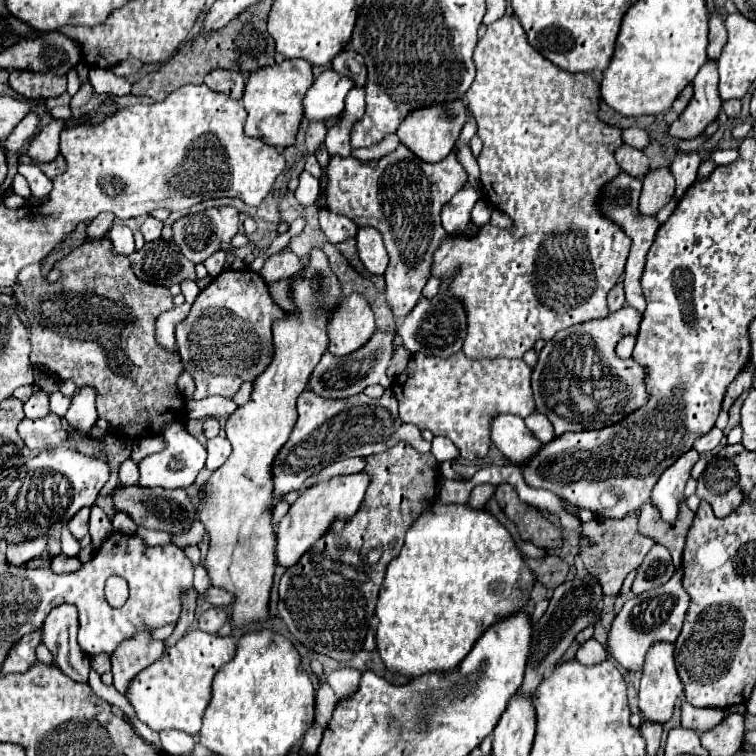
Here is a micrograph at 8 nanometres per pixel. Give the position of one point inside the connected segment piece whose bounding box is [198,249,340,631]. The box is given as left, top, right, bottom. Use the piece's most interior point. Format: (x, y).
(236, 501)

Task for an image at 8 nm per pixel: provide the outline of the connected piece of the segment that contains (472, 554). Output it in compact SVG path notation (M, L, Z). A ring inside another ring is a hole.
M434 503L432 507L428 507L408 529L406 533L406 543L400 551L400 555L388 565L386 569L386 577L380 589L380 599L376 605L376 615L380 619L378 629L376 629L376 647L380 651L380 657L384 661L384 665L392 671L392 673L400 673L406 677L418 677L430 671L448 671L454 669L466 655L468 651L474 647L474 643L482 637L482 633L486 629L490 629L492 625L496 625L502 619L508 619L510 615L524 611L530 605L530 591L534 587L534 583L538 581L536 573L524 563L520 551L516 549L512 535L508 533L508 529L486 509L474 509L470 505L444 505L444 503Z

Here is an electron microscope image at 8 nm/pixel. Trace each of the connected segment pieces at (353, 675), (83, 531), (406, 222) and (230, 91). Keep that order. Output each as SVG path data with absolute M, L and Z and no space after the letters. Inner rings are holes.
M344 667L344 669L336 669L326 677L328 685L334 689L334 693L338 695L338 699L352 695L358 689L358 681L360 681L360 671L352 669L352 667Z
M84 507L80 509L80 513L76 513L76 517L72 517L72 521L68 521L68 531L76 539L82 539L84 535L88 535L88 521L90 521L90 507Z
M398 145L396 151L384 155L378 161L358 161L354 157L330 157L326 167L326 207L332 213L344 215L358 227L374 227L382 233L386 251L390 255L390 265L386 269L386 299L396 317L404 317L414 309L422 297L422 289L430 279L432 257L440 247L440 241L448 235L440 223L442 207L466 185L466 171L460 165L456 151L452 151L444 161L424 163L406 145Z
M214 69L206 75L206 85L218 93L224 93L228 97L234 97L236 101L242 99L244 93L244 75L238 71L224 71L224 69Z

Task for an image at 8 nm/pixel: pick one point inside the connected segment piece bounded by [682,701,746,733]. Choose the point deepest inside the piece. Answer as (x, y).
(693, 718)

